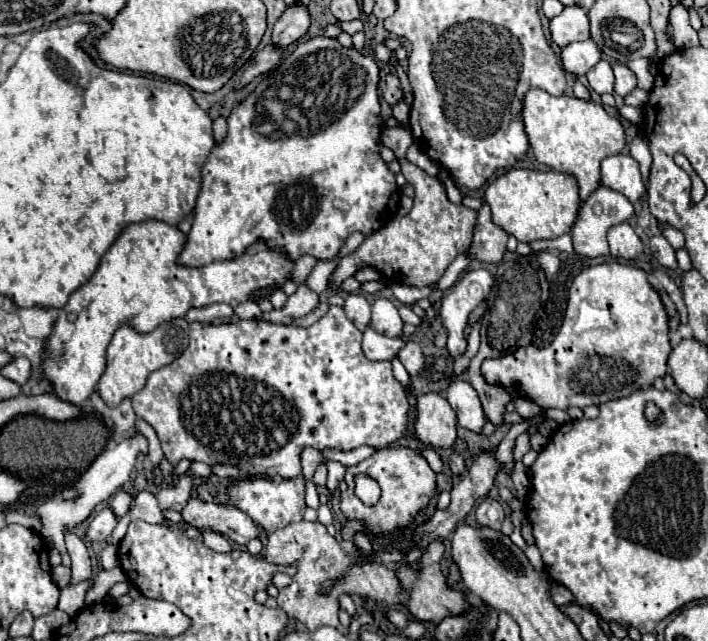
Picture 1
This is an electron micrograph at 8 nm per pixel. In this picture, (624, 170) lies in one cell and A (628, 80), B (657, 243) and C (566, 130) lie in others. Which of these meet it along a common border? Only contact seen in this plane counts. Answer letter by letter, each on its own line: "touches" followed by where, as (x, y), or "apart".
A: apart
B: apart
C: touches (603, 160)

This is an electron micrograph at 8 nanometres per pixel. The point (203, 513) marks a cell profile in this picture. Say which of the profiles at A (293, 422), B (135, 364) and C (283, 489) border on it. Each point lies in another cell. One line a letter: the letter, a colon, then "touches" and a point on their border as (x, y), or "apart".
A: apart
B: apart
C: touches (248, 516)

